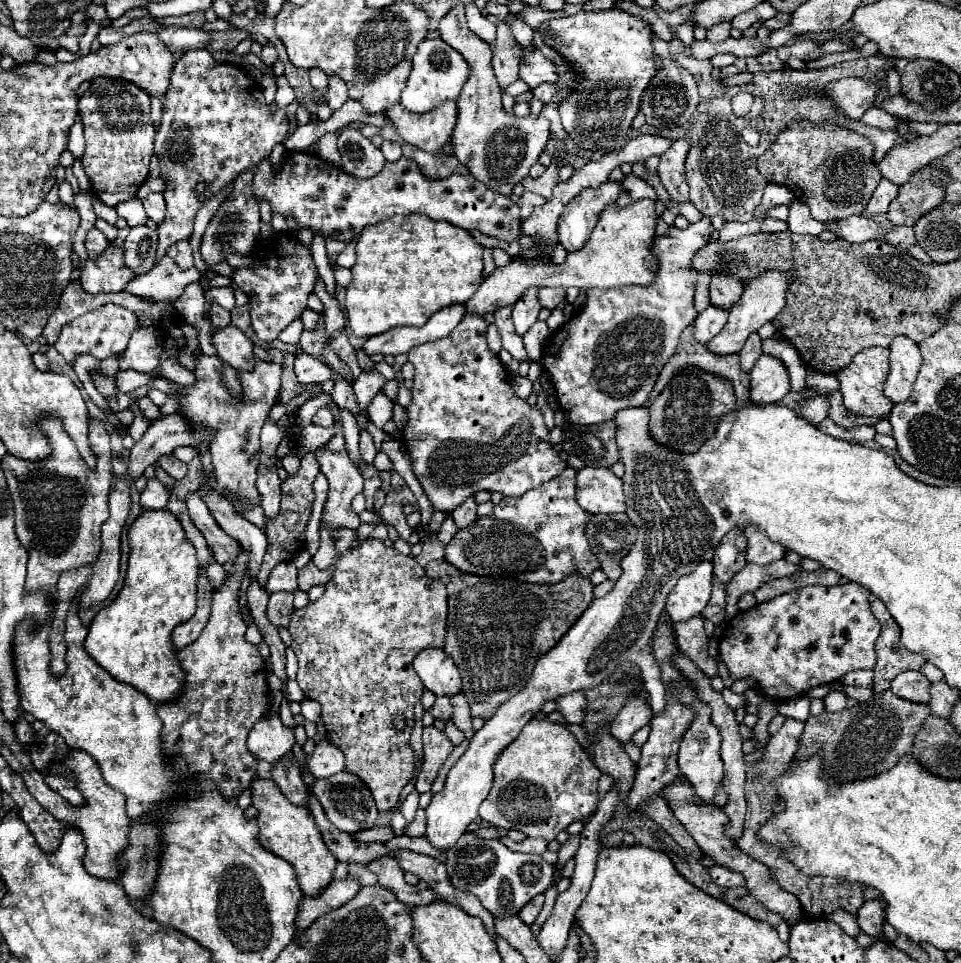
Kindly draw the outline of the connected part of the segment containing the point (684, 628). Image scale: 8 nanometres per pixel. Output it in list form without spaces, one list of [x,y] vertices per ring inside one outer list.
[[[693,616],[685,622],[675,622],[675,638],[679,650],[689,656],[709,678],[717,676],[717,662],[709,656],[709,636],[703,628],[703,616]]]

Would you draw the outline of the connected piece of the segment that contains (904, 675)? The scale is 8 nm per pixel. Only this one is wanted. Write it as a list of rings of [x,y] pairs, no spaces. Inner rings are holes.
[[[905,670],[897,674],[897,678],[891,684],[891,692],[905,700],[915,700],[919,704],[929,702],[929,680],[917,672],[917,670]]]

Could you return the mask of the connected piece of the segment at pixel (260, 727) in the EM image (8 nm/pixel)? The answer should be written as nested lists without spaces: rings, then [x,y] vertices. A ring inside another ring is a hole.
[[[267,712],[267,716],[257,720],[257,724],[253,724],[247,736],[249,752],[267,762],[279,760],[287,750],[293,748],[293,744],[293,730],[285,728],[275,712]]]

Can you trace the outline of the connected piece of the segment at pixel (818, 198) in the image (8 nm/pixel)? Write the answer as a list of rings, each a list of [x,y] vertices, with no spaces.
[[[793,122],[789,124],[787,130],[779,132],[769,150],[763,156],[759,156],[757,168],[765,176],[765,180],[787,186],[797,196],[797,200],[805,202],[815,220],[833,220],[861,214],[863,206],[869,202],[875,186],[881,180],[881,174],[871,156],[873,156],[873,144],[855,132],[839,128],[831,122],[817,126],[813,126],[811,122]]]

